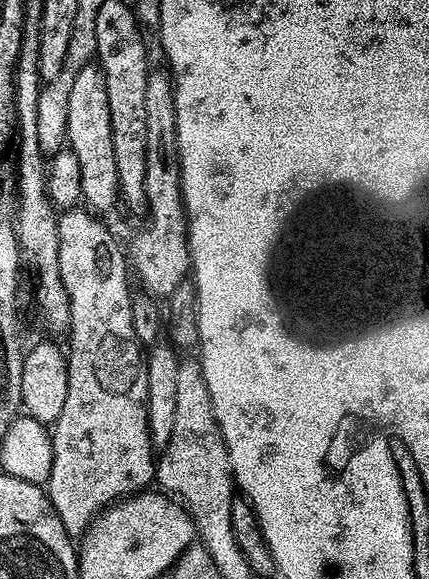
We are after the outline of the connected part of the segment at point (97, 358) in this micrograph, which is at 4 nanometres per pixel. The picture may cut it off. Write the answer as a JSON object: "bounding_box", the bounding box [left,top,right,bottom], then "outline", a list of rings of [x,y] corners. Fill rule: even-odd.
{"bounding_box":[46,206,156,538],"outline":[[[84,206],[61,211],[57,219],[57,264],[70,308],[70,331],[66,336],[68,385],[62,414],[58,414],[56,423],[50,428],[53,466],[46,481],[46,491],[62,526],[73,538],[83,537],[92,519],[108,505],[145,491],[156,474],[154,456],[152,460],[154,449],[148,437],[148,362],[145,349],[140,349],[142,342],[136,337],[132,321],[133,293],[128,292],[130,265],[122,244],[100,220],[103,219]]]}

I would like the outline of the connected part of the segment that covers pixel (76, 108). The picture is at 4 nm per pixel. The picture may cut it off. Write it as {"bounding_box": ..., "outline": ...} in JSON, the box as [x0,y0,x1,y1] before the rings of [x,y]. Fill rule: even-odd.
{"bounding_box":[67,62,120,214],"outline":[[[92,62],[76,70],[72,77],[68,84],[67,143],[78,158],[83,203],[93,213],[105,214],[118,204],[120,194],[118,162],[114,162],[114,138],[110,130],[110,104],[106,102],[106,80],[102,70]]]}

